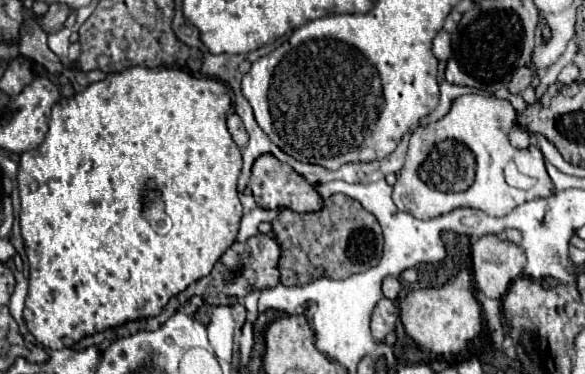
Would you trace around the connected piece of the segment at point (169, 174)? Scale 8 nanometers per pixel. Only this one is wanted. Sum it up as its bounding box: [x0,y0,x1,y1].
[19,67,241,349]

